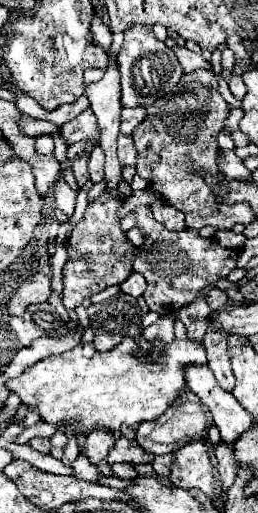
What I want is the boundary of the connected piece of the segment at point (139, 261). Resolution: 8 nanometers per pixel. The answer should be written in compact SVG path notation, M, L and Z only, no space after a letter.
M137 206L131 214L135 216L135 228L139 228L145 238L139 246L137 256L133 258L133 268L147 280L143 298L151 312L163 316L163 312L167 312L167 306L175 312L181 310L183 306L191 304L205 286L215 284L235 268L239 250L227 250L213 238L201 238L197 230L171 232L157 220L153 220L149 206Z

